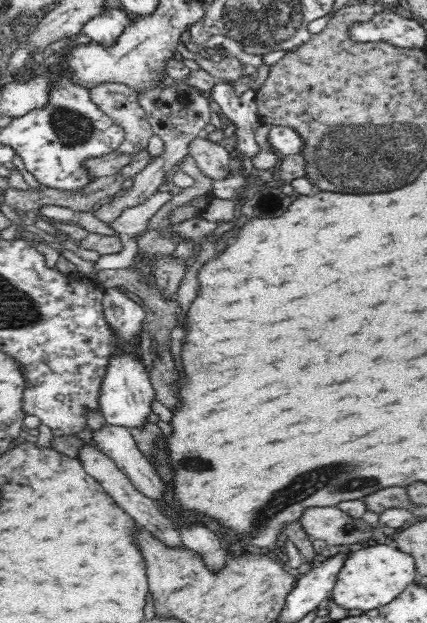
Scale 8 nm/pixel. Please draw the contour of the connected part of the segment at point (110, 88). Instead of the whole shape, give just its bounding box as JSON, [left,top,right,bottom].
[89,83,153,155]

